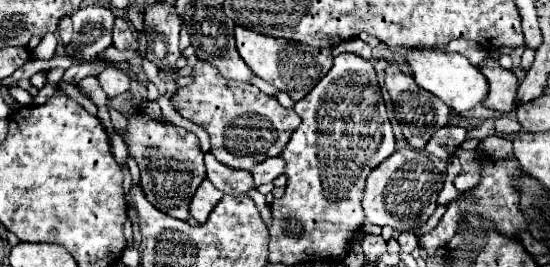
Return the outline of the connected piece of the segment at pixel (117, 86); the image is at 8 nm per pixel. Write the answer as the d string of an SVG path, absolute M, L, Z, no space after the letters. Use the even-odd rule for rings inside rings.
M106 67L100 75L98 75L98 81L102 85L102 89L106 91L106 95L112 99L116 95L122 95L128 91L128 75L124 75L120 69L116 67Z

